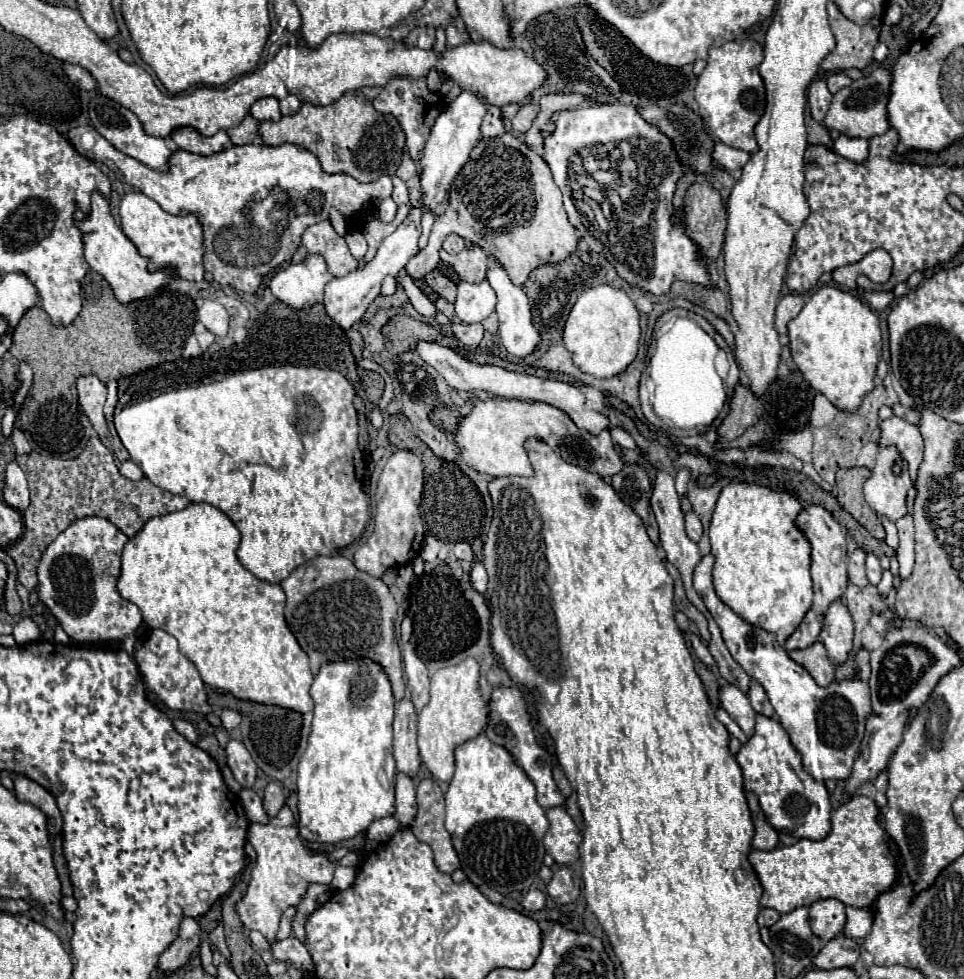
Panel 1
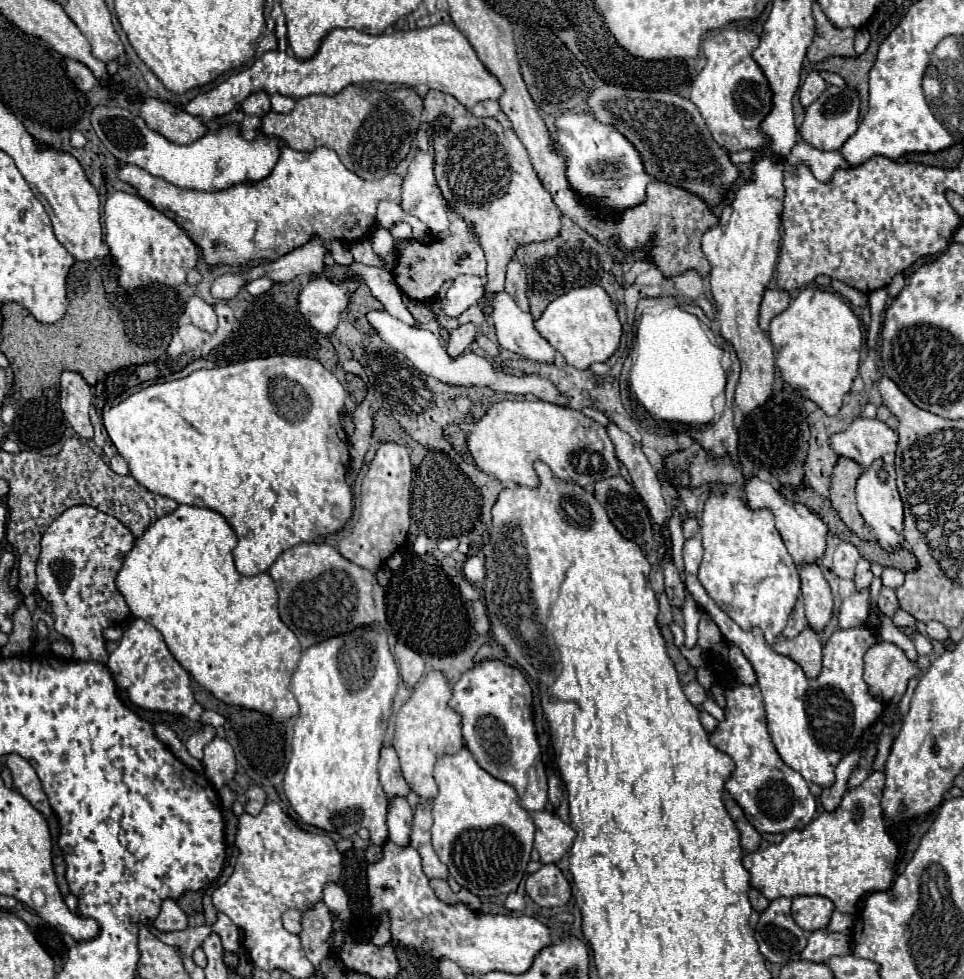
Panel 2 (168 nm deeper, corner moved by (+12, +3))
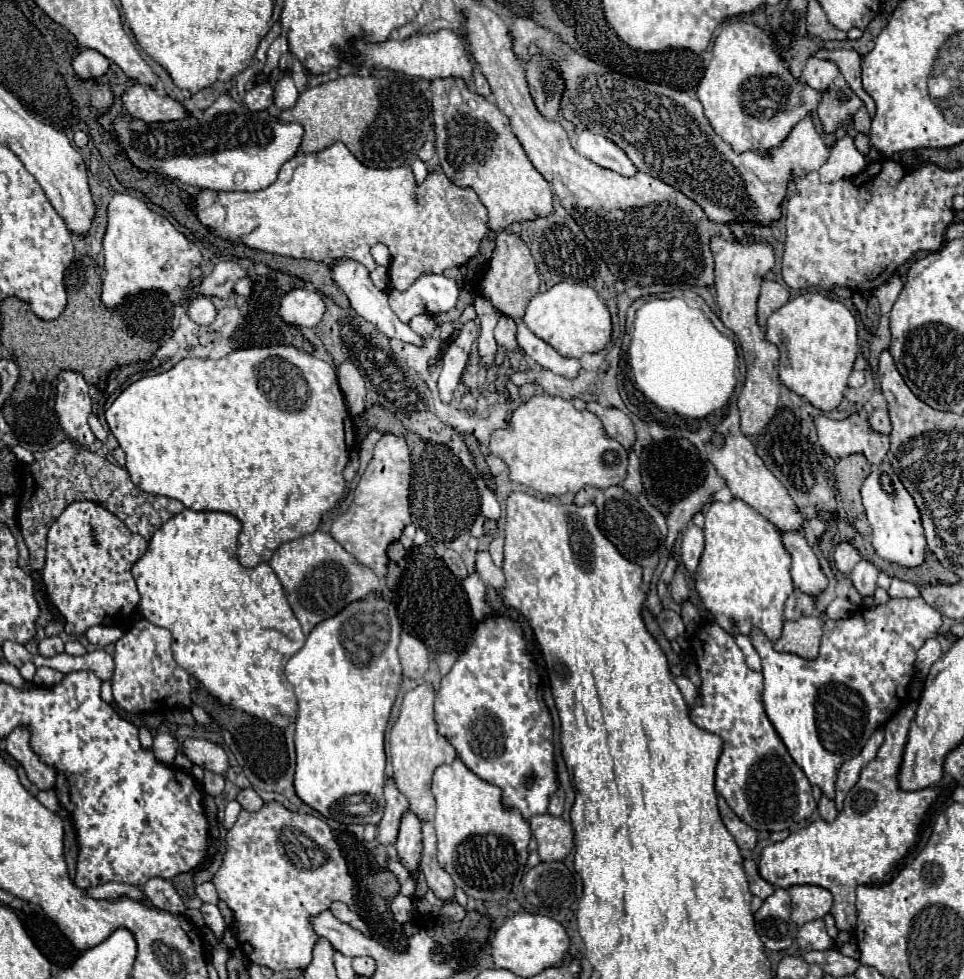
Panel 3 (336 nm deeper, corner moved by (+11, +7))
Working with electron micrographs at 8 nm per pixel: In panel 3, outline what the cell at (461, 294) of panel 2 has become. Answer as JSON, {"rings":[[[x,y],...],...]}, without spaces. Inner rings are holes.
{"rings":[[[424,274],[416,284],[408,286],[404,292],[390,288],[388,290],[388,302],[390,308],[396,312],[396,316],[408,324],[414,314],[426,314],[436,316],[440,312],[448,312],[456,306],[458,298],[458,286],[454,280],[446,278],[444,274]]]}

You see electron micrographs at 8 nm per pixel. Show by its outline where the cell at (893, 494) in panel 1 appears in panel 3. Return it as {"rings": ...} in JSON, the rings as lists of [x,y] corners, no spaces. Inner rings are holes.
{"rings":[[[888,462],[872,466],[870,476],[862,484],[862,502],[866,508],[868,522],[872,526],[872,546],[876,554],[904,568],[916,568],[924,564],[928,548],[926,548],[926,536],[922,528],[920,510],[916,508],[916,502],[912,500],[908,490],[902,486],[900,478],[894,474]]]}

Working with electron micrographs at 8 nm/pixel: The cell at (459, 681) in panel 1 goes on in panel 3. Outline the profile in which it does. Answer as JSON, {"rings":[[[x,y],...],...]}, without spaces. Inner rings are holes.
{"rings":[[[420,684],[414,690],[404,694],[400,716],[390,732],[390,754],[392,754],[392,768],[394,768],[394,782],[396,788],[408,798],[410,810],[422,820],[434,820],[434,806],[436,800],[430,792],[430,780],[434,770],[440,764],[452,764],[456,760],[456,752],[450,742],[438,734],[434,722],[434,688],[430,684]]]}

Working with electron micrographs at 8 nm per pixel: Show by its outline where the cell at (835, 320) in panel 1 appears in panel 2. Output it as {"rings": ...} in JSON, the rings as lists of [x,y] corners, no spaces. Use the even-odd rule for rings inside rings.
{"rings":[[[805,288],[785,312],[771,320],[769,336],[783,380],[801,396],[813,400],[825,414],[835,416],[857,376],[863,348],[861,320],[847,302],[835,292]]]}

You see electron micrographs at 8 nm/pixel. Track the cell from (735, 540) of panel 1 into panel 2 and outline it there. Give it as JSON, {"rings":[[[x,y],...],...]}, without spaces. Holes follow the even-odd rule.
{"rings":[[[731,494],[709,496],[701,514],[701,542],[705,554],[699,582],[707,594],[743,630],[759,626],[767,644],[773,644],[801,592],[799,570],[775,528],[773,512],[767,508],[753,510],[743,498]]]}

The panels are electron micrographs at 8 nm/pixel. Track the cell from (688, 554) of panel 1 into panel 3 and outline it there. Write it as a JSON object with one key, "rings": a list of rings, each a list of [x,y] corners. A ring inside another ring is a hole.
{"rings":[[[592,400],[592,402],[586,402],[586,408],[588,408],[590,412],[594,412],[594,414],[602,420],[606,432],[608,432],[612,438],[616,438],[622,446],[630,448],[630,446],[636,442],[636,434],[634,434],[632,420],[630,420],[622,410],[612,408],[612,406],[602,406],[602,404],[594,402],[594,400]]]}

